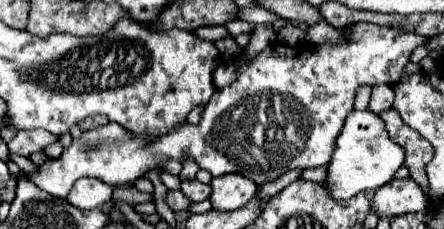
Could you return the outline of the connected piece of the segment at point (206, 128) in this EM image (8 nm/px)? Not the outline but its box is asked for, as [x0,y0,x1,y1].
[28,22,426,199]

